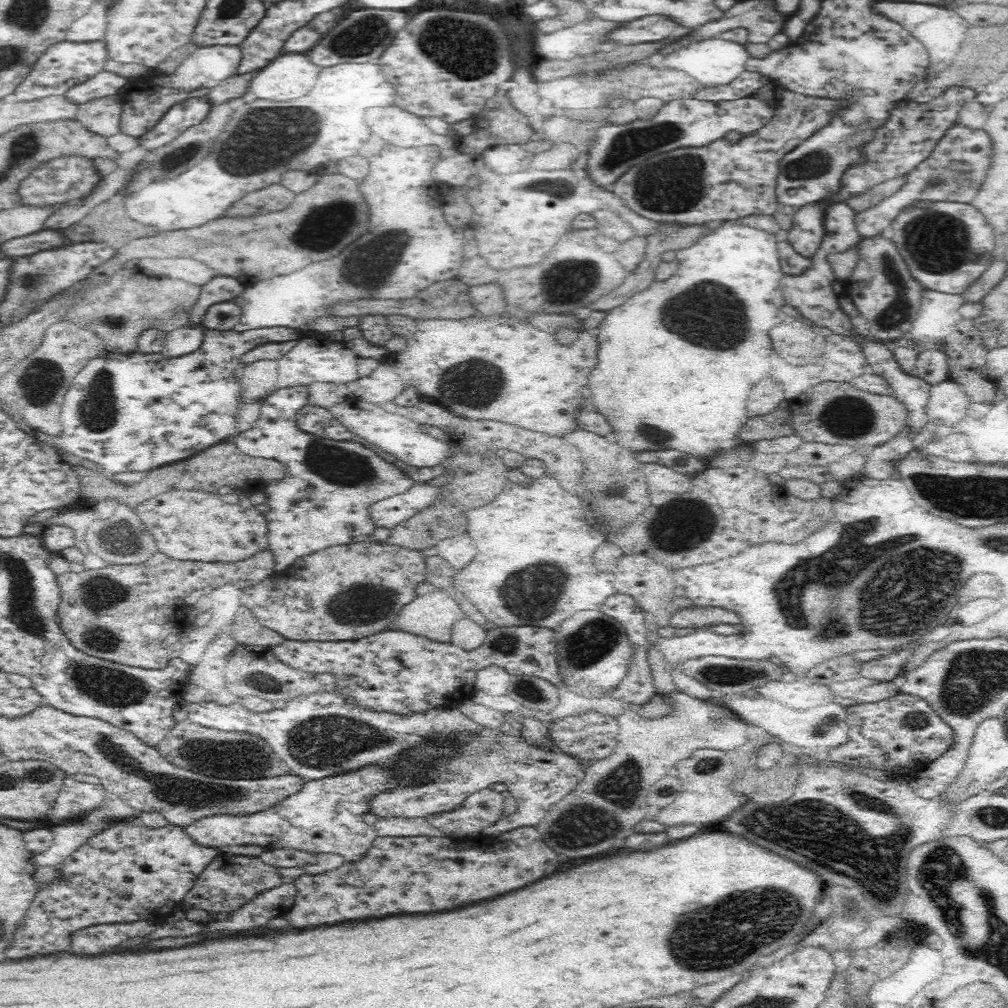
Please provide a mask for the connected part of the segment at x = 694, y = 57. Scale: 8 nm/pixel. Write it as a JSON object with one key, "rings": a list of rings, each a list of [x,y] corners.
{"rings":[[[741,35],[737,36],[716,36],[708,40],[690,43],[688,48],[678,48],[670,54],[654,53],[648,59],[648,63],[652,66],[665,69],[677,70],[684,72],[686,75],[695,76],[696,81],[704,87],[724,86],[730,84],[732,80],[736,80],[742,72],[746,72],[746,62],[750,57],[758,51],[747,46],[741,39]]]}

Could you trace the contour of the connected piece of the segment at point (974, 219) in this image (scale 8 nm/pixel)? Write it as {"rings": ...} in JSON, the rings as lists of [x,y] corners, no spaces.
{"rings":[[[920,200],[914,207],[901,208],[899,213],[890,236],[912,276],[926,289],[958,295],[978,280],[998,256],[999,246],[988,215],[978,210],[975,203]]]}

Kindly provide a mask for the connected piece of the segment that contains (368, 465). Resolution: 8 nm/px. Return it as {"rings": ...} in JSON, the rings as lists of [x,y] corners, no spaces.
{"rings":[[[307,386],[276,390],[260,404],[265,407],[266,414],[260,416],[254,427],[239,428],[227,441],[235,444],[239,451],[248,457],[274,459],[288,468],[288,474],[284,479],[269,482],[263,487],[266,495],[261,515],[266,521],[269,549],[276,557],[276,572],[283,572],[303,554],[308,556],[316,551],[323,552],[328,547],[379,537],[380,533],[370,517],[369,508],[375,502],[402,494],[412,488],[415,484],[413,478],[369,445],[361,445],[357,440],[326,440],[314,433],[303,431],[297,424],[297,416],[301,408],[307,404]]]}

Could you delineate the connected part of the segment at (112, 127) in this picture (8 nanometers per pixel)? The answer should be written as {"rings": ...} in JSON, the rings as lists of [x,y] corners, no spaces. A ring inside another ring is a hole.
{"rings":[[[120,95],[104,96],[78,105],[75,120],[94,134],[104,137],[114,136],[120,132]]]}

